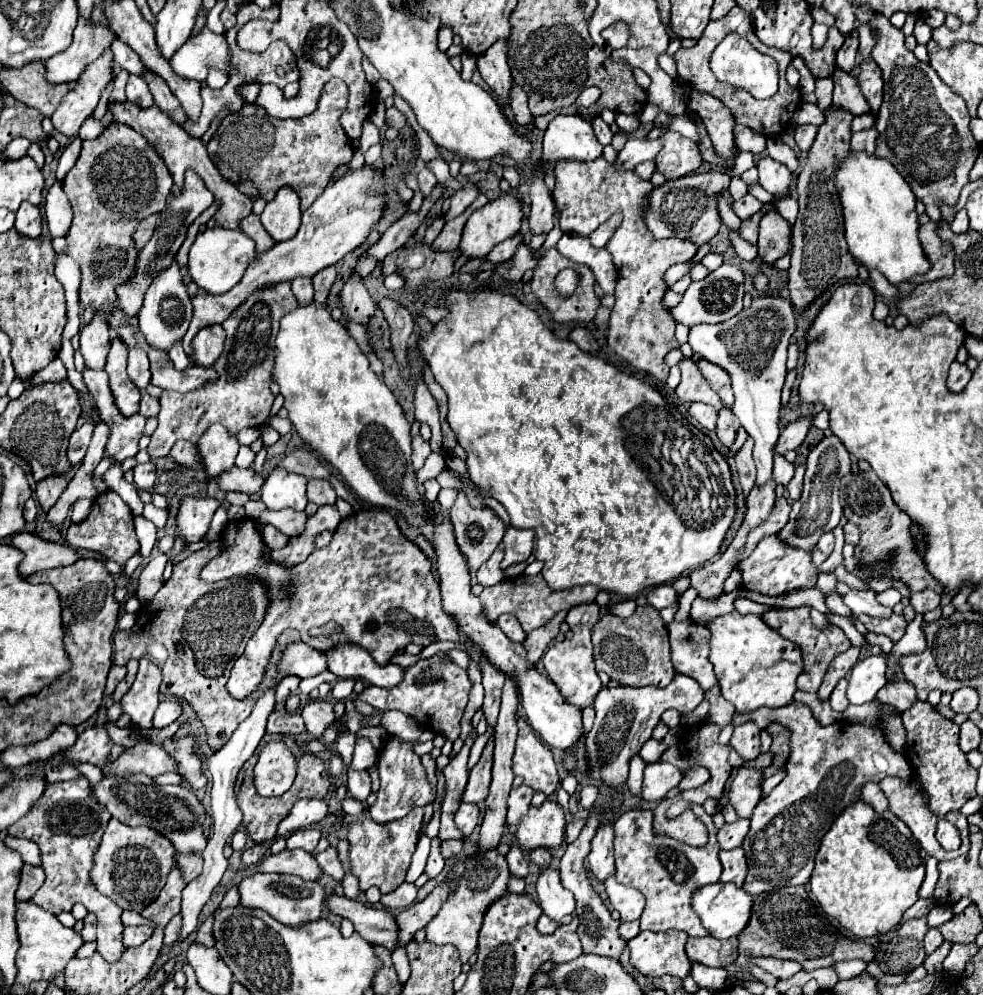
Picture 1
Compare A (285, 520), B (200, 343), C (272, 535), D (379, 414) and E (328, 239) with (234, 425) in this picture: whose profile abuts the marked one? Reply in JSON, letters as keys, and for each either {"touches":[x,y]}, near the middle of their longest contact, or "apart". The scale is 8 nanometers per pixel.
{"A":"apart","B":{"touches":[223,344]},"C":"apart","D":{"touches":[275,340]},"E":{"touches":[253,294]}}

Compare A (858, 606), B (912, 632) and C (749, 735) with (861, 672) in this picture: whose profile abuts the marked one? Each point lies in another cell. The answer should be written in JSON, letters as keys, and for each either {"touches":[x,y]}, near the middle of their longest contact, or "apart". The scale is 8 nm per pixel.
{"A":"apart","B":{"touches":[884,673]},"C":"apart"}

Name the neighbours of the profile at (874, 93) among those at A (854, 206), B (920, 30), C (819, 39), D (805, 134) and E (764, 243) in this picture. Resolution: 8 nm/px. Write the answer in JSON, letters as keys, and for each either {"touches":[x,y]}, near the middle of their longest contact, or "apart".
{"A":"apart","B":"apart","C":"apart","D":"apart","E":"apart"}

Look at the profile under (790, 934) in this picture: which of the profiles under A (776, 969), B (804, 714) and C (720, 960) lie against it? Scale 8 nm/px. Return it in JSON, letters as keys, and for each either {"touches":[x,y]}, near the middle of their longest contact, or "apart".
{"A":{"touches":[779,958]},"B":{"touches":[780,888]},"C":{"touches":[737,949]}}

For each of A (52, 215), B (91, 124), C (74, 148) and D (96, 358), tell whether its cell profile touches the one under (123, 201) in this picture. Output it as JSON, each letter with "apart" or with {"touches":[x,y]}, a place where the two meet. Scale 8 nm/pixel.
{"A":{"touches":[70,205]},"B":{"touches":[97,135]},"C":{"touches":[75,162]},"D":{"touches":[103,307]}}

